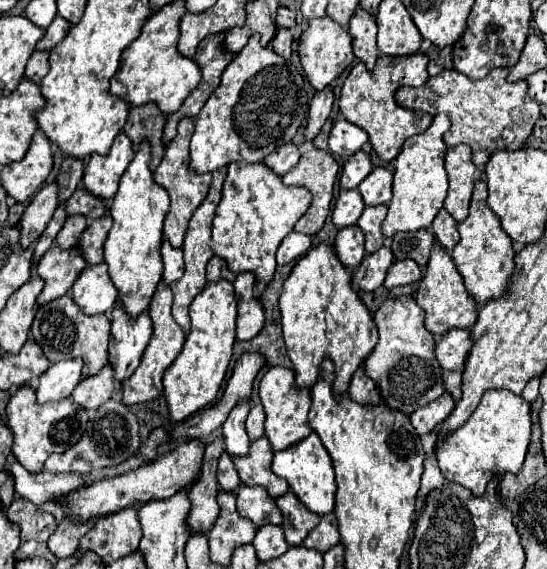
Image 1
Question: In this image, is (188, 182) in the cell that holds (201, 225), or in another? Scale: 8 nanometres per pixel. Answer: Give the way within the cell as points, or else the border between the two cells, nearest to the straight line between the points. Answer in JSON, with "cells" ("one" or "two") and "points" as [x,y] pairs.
{"cells":"two","points":[[182,247],[190,218],[198,209],[198,206],[206,199],[206,196],[208,196],[213,177]]}

